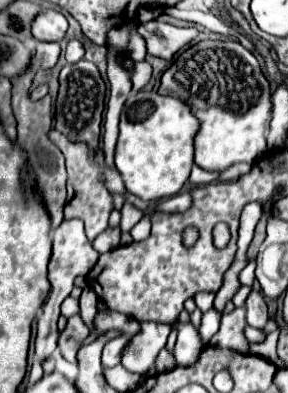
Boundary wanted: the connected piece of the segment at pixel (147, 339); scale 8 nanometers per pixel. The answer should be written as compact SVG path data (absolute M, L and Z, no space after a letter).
M142 322L142 332L138 336L132 336L130 344L124 350L122 366L130 372L146 374L152 368L158 352L166 346L168 334L170 334L168 324Z

